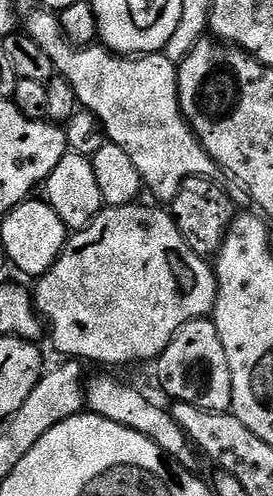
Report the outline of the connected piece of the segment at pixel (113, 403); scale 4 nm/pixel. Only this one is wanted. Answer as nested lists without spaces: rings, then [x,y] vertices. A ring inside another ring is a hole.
[[[99,374],[92,382],[90,379],[86,383],[85,406],[92,414],[101,416],[105,420],[113,420],[133,432],[141,432],[141,436],[153,440],[153,444],[157,444],[157,448],[161,448],[167,457],[175,459],[189,471],[198,471],[200,455],[194,445],[187,441],[185,432],[179,427],[177,420],[173,420],[170,409],[162,410],[157,403],[150,402],[137,387],[130,386],[119,378]]]

